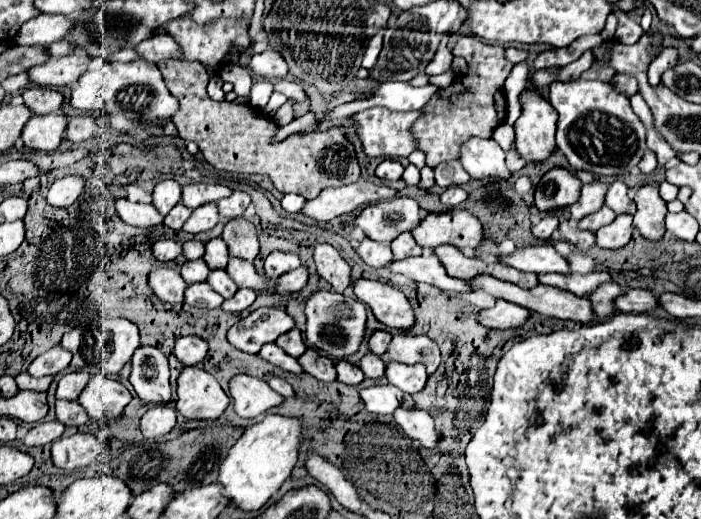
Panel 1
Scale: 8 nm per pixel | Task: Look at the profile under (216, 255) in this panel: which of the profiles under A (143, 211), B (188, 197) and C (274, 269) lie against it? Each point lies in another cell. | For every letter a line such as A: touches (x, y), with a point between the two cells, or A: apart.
A: apart
B: apart
C: apart

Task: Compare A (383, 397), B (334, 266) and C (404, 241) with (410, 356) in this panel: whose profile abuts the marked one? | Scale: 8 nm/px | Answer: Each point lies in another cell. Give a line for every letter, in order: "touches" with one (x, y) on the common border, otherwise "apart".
A: apart
B: apart
C: apart

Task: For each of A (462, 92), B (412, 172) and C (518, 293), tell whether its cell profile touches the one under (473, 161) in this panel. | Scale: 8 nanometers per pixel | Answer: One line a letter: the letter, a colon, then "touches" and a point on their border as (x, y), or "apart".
A: touches (469, 139)
B: apart
C: apart

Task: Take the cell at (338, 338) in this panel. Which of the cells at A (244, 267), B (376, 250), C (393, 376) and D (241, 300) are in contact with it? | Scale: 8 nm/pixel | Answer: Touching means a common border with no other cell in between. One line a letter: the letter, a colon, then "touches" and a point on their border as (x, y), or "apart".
A: apart
B: apart
C: apart
D: apart

